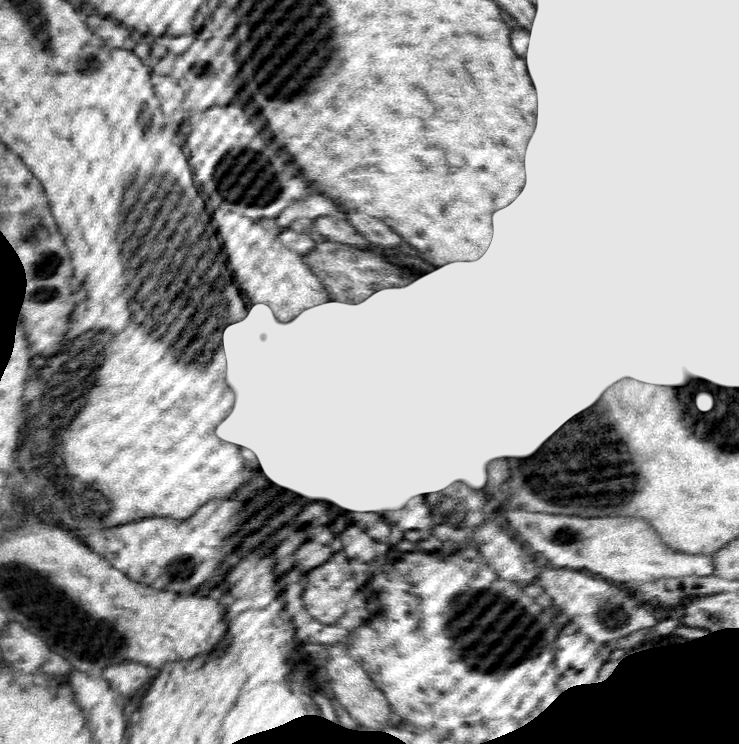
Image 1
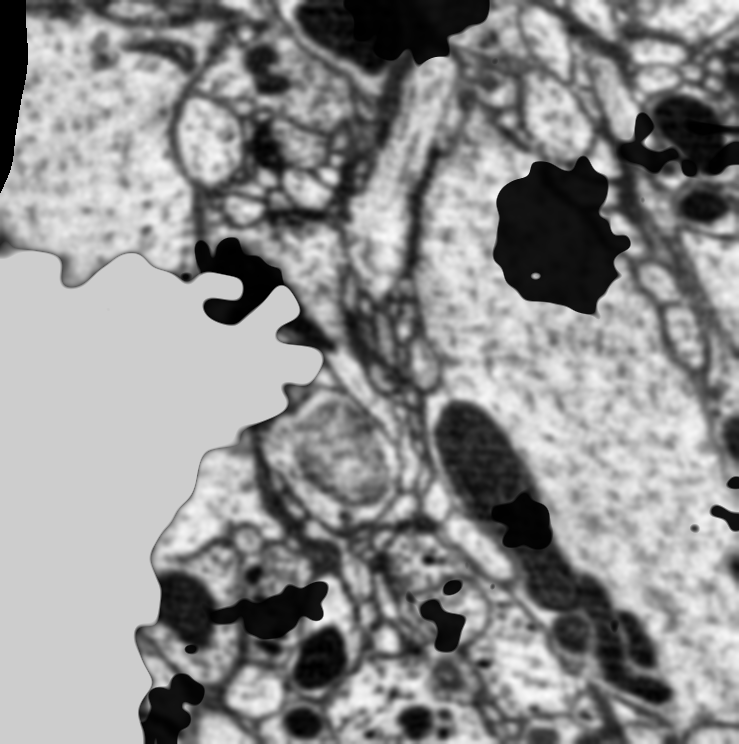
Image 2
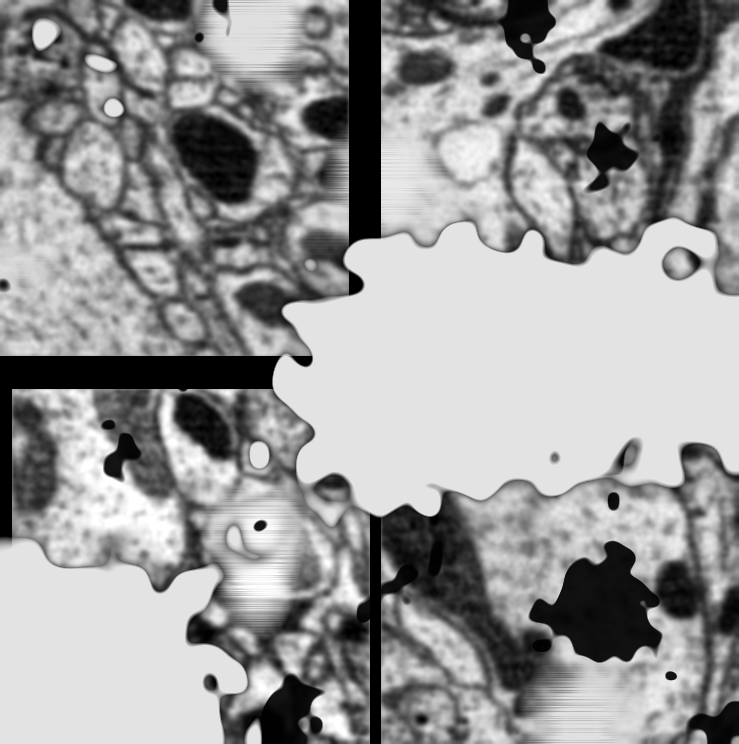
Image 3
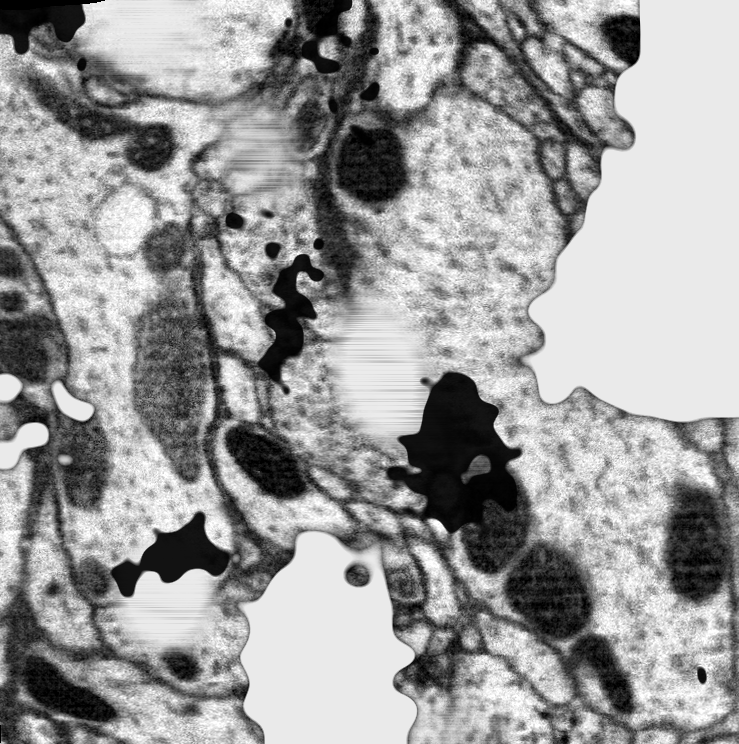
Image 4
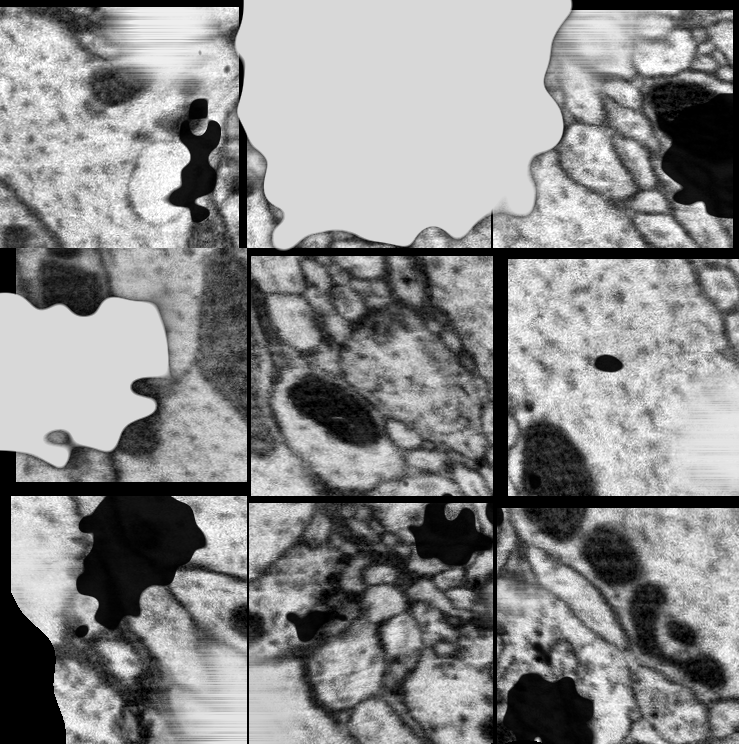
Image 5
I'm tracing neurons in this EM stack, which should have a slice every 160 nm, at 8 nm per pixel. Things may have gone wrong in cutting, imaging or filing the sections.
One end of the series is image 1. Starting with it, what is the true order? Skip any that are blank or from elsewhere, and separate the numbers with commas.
1, 4, 5, 3, 2

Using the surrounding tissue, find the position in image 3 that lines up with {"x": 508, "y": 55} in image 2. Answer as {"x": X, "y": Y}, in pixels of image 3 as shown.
{"x": 43, "y": 80}

